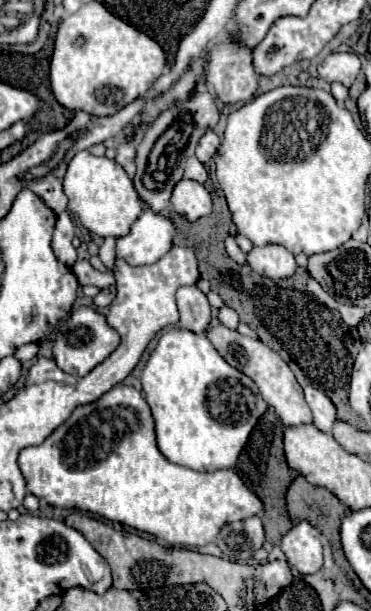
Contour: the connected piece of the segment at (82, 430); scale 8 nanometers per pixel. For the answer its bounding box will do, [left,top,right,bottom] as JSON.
[18,384,262,546]

